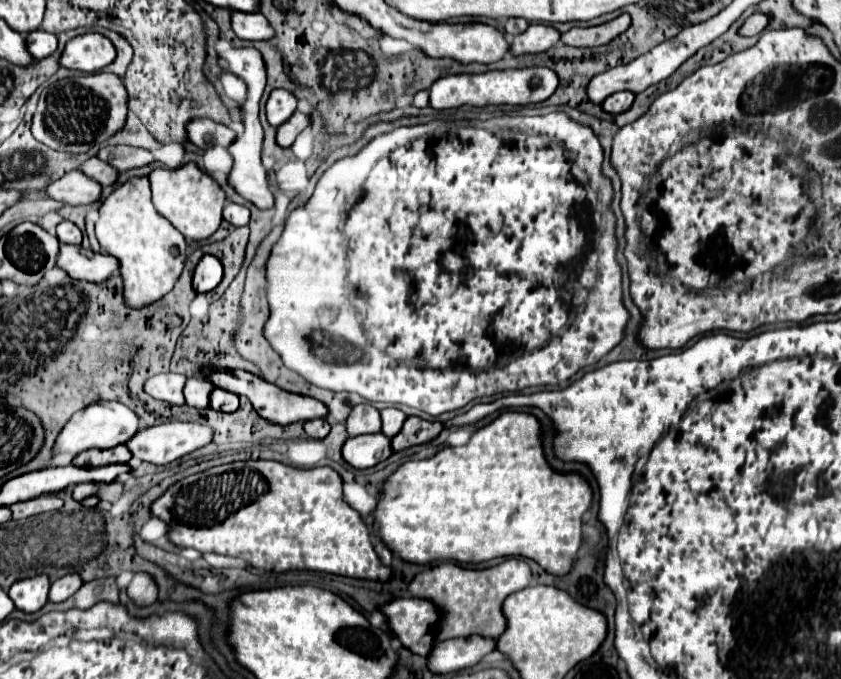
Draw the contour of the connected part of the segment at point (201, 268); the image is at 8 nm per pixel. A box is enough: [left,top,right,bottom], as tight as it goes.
[194,255,222,293]

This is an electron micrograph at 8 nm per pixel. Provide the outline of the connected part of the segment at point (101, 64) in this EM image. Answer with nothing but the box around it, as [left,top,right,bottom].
[60,33,116,73]

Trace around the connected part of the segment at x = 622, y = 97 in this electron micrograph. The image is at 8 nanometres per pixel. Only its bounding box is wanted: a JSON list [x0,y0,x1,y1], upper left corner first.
[602,91,636,115]

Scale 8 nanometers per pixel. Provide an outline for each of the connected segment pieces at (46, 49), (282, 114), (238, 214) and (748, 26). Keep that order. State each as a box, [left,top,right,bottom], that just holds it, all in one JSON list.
[[26,29,58,59],[266,89,296,127],[224,203,250,227],[740,13,770,37]]

